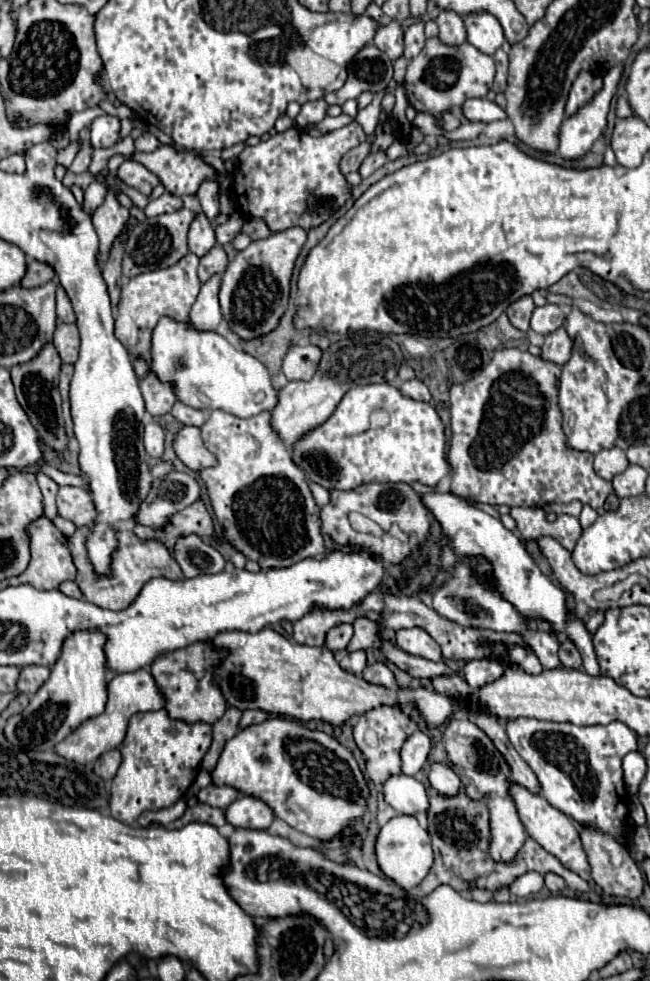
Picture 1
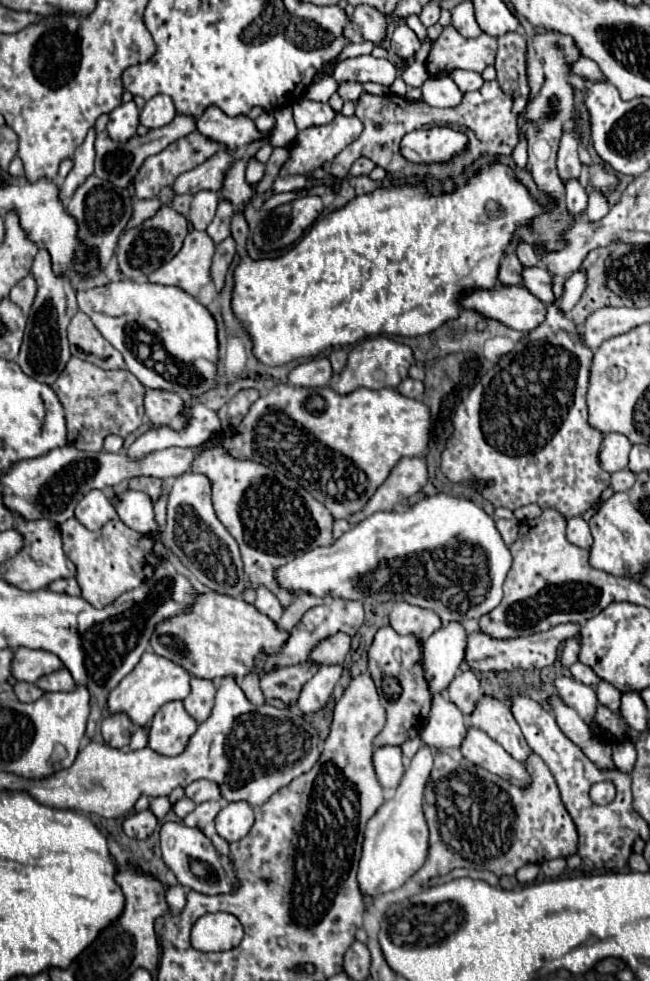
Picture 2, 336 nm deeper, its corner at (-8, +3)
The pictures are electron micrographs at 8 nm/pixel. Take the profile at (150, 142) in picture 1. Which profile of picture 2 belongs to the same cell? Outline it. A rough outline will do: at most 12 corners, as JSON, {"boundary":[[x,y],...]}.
{"boundary":[[168,95],[146,101],[140,123],[148,129],[168,125],[176,117]]}

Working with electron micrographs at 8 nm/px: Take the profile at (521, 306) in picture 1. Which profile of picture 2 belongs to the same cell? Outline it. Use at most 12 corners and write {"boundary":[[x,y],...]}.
{"boundary":[[514,251],[504,255],[498,279],[504,285],[520,285],[522,263]]}

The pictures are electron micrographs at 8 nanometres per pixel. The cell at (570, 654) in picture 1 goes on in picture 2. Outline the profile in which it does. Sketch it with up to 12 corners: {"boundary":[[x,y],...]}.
{"boundary":[[580,661],[570,667],[576,681],[596,687],[598,677],[588,665]]}

